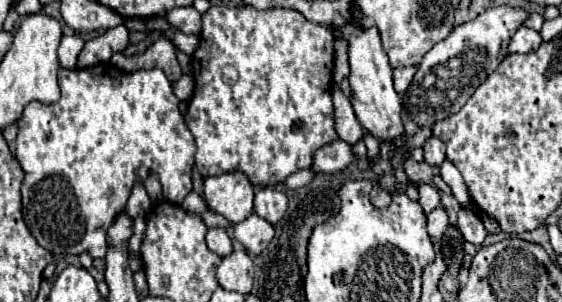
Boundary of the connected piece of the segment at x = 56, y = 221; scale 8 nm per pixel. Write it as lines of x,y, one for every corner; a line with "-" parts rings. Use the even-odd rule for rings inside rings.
109,62
89,68
61,68
59,88
59,102
43,104
33,100
19,118
17,160
25,172
21,186
23,218
35,240
53,254
79,256
89,252
93,258
105,258
109,250
107,230
123,212
137,180
143,184
151,174
157,176
165,198
173,204
181,204
193,190
193,136
183,122
171,82
157,68
125,72

